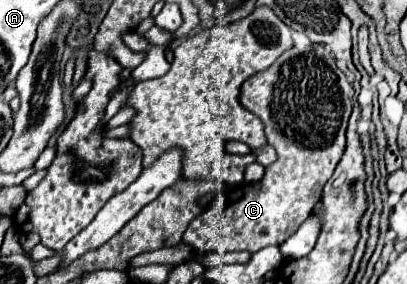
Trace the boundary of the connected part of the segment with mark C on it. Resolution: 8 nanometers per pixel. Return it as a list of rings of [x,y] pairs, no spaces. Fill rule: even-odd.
[[[294,45],[266,71],[244,81],[240,101],[264,123],[266,139],[276,149],[278,161],[266,167],[260,181],[234,187],[228,197],[220,193],[216,215],[212,207],[206,207],[188,225],[182,241],[196,253],[256,253],[292,237],[320,201],[322,187],[344,153],[352,93],[354,89],[336,65],[334,53],[326,51],[324,45]]]

